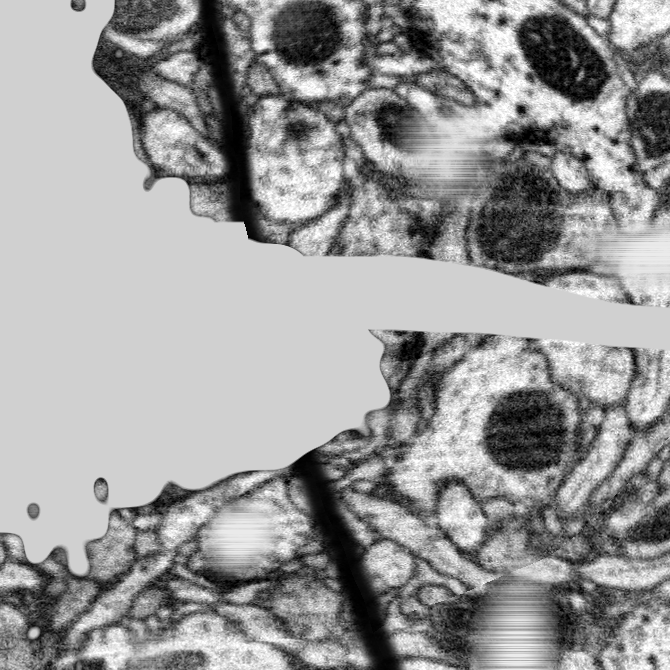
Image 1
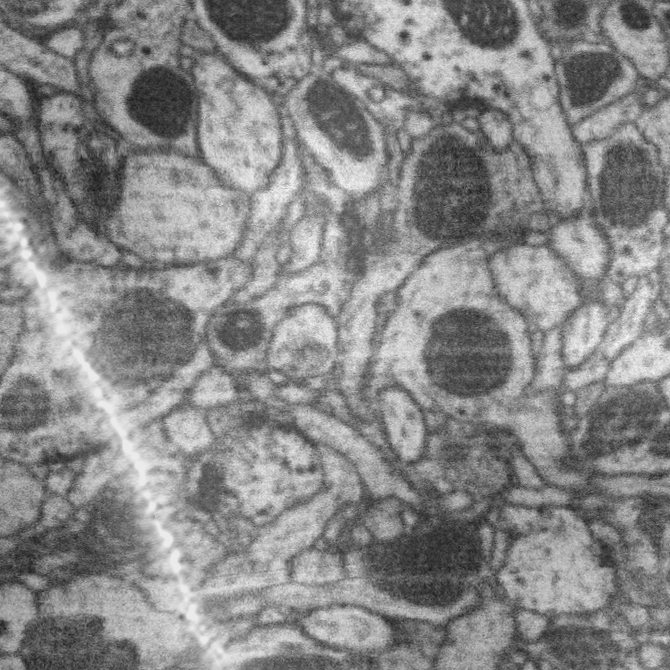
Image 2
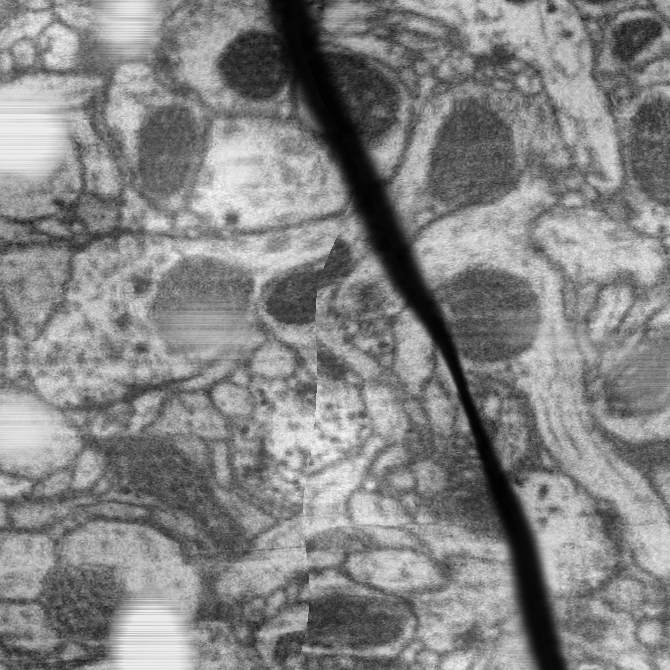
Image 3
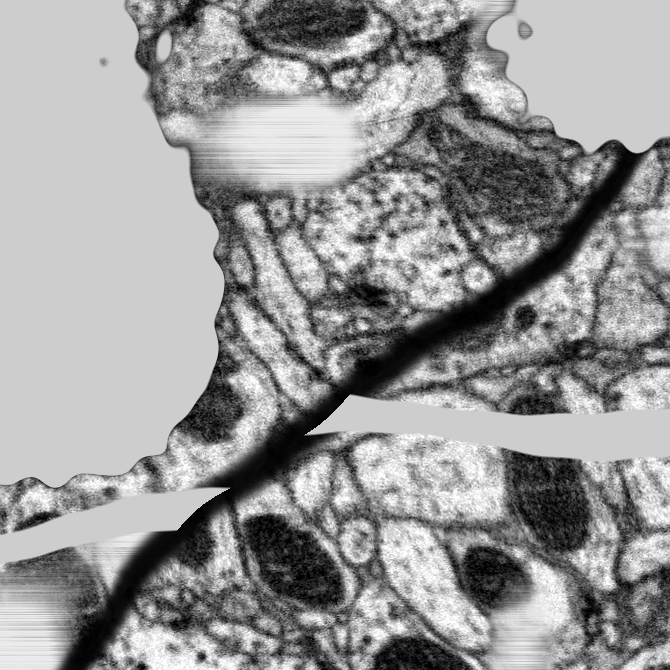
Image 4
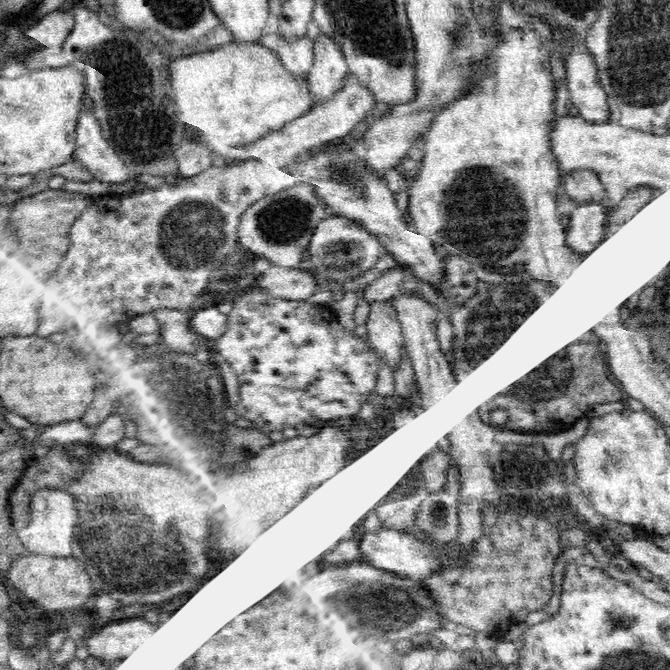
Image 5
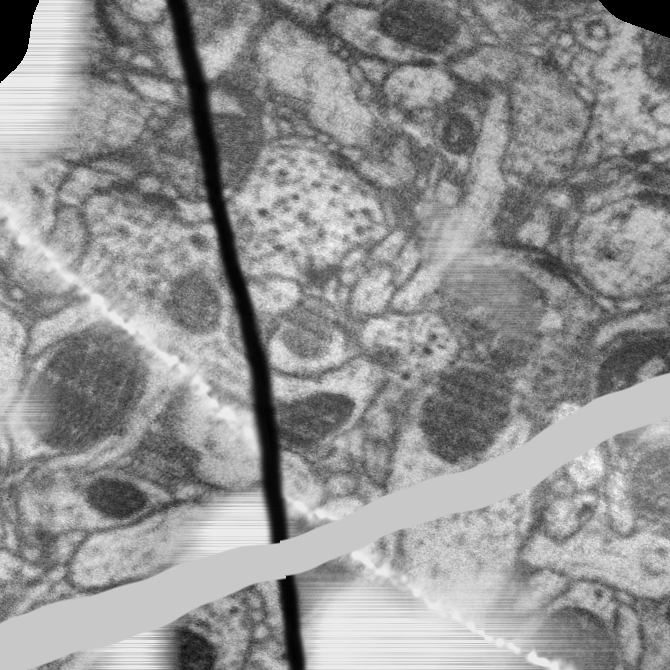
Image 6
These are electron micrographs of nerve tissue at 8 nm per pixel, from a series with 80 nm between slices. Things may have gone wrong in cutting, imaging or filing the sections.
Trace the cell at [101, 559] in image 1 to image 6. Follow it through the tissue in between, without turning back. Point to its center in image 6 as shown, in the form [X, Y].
[81, 117]

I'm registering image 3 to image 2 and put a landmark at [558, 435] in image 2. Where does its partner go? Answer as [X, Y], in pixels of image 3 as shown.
[571, 405]

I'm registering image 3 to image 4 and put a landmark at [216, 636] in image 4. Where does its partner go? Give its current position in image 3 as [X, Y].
[473, 36]

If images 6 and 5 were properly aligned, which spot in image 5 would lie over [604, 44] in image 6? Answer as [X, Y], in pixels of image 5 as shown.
[542, 664]

